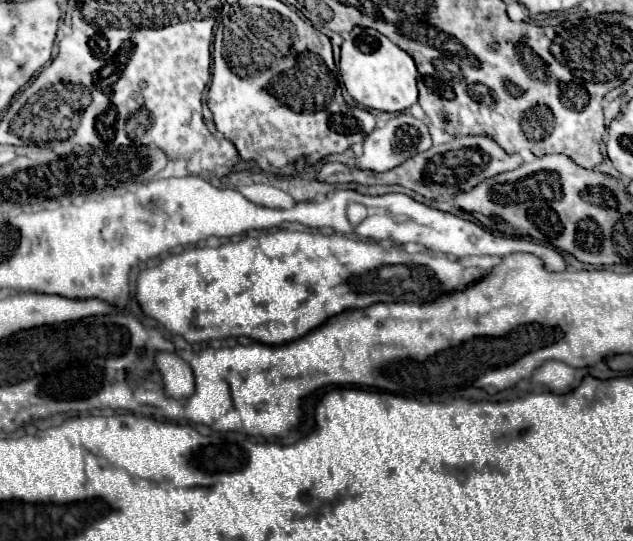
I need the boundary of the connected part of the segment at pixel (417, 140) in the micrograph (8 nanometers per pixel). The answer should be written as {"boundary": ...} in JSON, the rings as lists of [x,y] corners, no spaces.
{"boundary":[[[398,115],[398,117],[390,119],[384,127],[374,129],[364,139],[364,151],[362,151],[360,157],[356,157],[354,167],[356,169],[368,169],[368,171],[374,171],[374,173],[384,173],[384,171],[390,171],[390,169],[402,165],[410,157],[424,153],[426,149],[430,149],[430,145],[432,143],[430,143],[430,135],[428,135],[424,121],[418,121],[412,115]]]}

